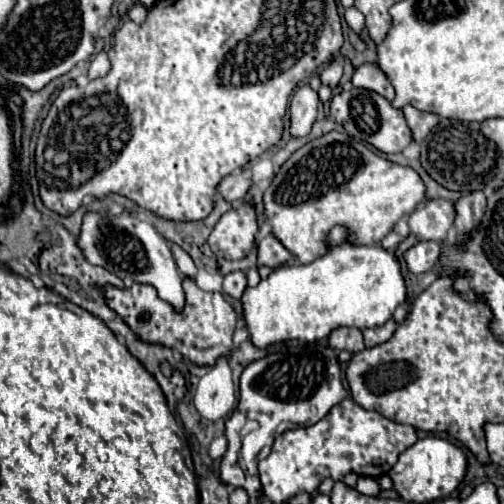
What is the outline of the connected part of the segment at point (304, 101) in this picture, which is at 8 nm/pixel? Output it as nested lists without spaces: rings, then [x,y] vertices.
[[[308,85],[300,87],[292,101],[290,101],[290,135],[292,137],[306,137],[316,121],[318,111],[318,93],[312,91]]]

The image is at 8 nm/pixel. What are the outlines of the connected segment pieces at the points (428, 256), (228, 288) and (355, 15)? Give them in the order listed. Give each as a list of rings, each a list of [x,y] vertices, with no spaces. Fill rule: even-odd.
[[[418,241],[414,247],[404,251],[404,261],[412,273],[426,273],[426,271],[434,269],[438,255],[440,255],[440,243]]]
[[[234,271],[224,277],[224,287],[222,291],[234,299],[240,299],[246,289],[246,273],[244,271]]]
[[[348,7],[346,9],[346,15],[344,15],[344,19],[346,19],[346,23],[348,23],[348,27],[354,31],[354,33],[362,33],[362,29],[364,29],[364,15],[356,9],[356,7]]]

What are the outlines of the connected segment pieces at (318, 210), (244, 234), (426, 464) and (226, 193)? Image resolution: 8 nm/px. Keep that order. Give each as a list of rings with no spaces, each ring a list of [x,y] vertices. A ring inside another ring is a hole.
[[[330,131],[292,153],[266,189],[264,207],[282,245],[302,263],[312,263],[326,253],[326,235],[332,227],[346,227],[354,243],[376,245],[424,197],[424,183],[412,167],[396,165],[350,135]]]
[[[244,201],[220,217],[208,237],[208,245],[216,257],[236,261],[244,259],[252,251],[256,233],[258,221],[254,203]]]
[[[424,437],[418,439],[398,457],[398,463],[390,469],[390,477],[394,481],[394,489],[404,501],[430,503],[448,497],[464,479],[466,469],[468,469],[468,459],[460,447],[440,437]]]
[[[240,171],[240,173],[236,173],[236,175],[224,177],[224,179],[220,181],[220,185],[216,187],[216,191],[218,191],[226,201],[236,203],[236,201],[240,201],[240,199],[248,193],[250,185],[252,185],[252,173],[250,173],[250,171]],[[240,177],[246,177],[246,179],[240,181]]]

